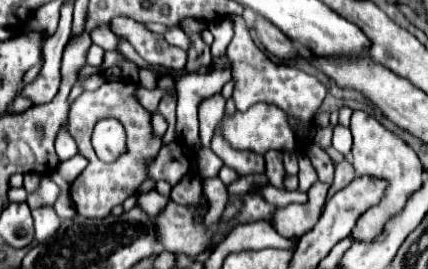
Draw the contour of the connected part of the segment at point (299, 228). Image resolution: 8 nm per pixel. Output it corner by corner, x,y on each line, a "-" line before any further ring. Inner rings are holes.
317,181
308,191
308,203
304,203
304,205
294,203
294,205
278,209
272,219
274,229
282,237
288,237
288,239
300,237
306,231
310,231
322,213
328,189
330,189
330,185

